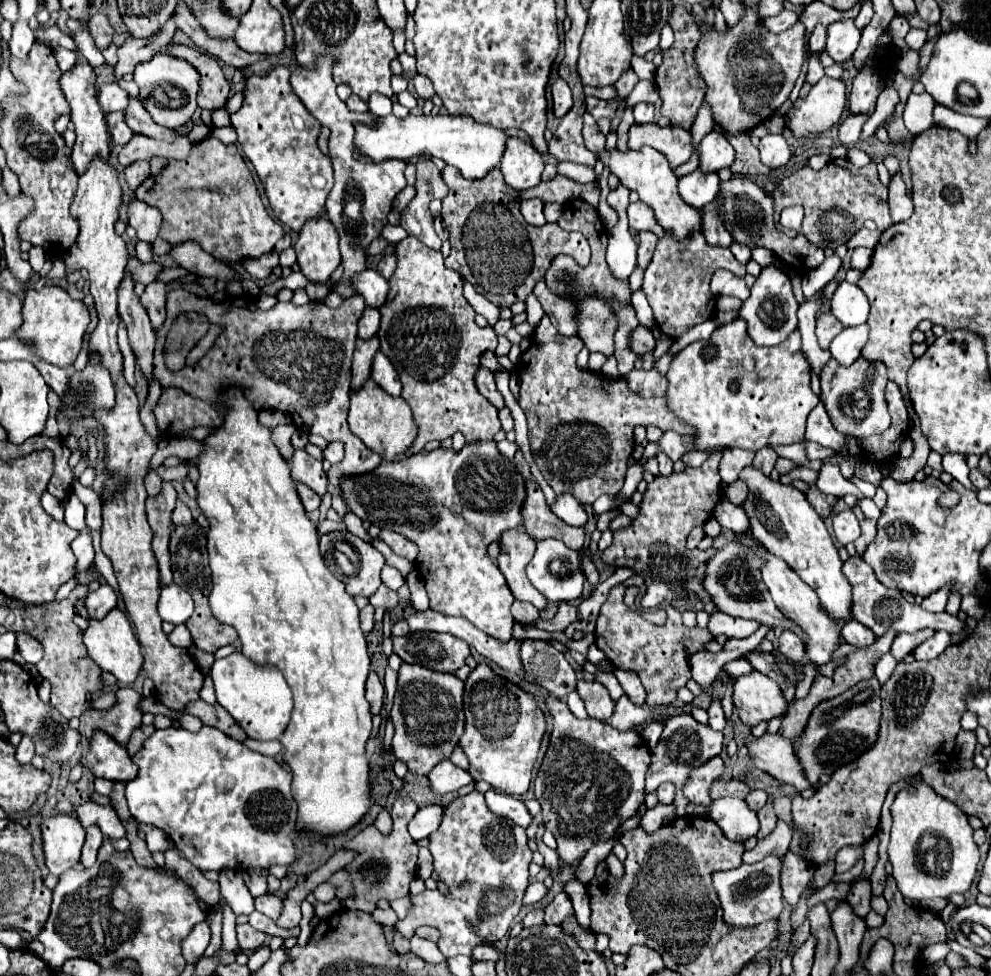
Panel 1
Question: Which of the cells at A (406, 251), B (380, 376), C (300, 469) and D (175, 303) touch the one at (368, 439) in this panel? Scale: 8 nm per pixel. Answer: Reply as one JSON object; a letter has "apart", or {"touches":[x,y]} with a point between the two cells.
{"A":{"touches":[414,419]},"B":{"touches":[383,389]},"C":"apart","D":{"touches":[356,435]}}

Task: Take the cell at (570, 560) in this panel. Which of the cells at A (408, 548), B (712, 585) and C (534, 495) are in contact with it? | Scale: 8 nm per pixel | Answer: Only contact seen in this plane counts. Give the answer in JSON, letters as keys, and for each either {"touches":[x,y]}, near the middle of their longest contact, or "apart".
{"A":"apart","B":"apart","C":{"touches":[560,541]}}

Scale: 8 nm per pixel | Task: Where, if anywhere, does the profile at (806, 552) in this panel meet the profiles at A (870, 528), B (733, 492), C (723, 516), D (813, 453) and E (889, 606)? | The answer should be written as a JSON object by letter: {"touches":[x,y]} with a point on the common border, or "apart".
{"A":"apart","B":{"touches":[746,487]},"C":{"touches":[745,514]},"D":"apart","E":{"touches":[850,587]}}

